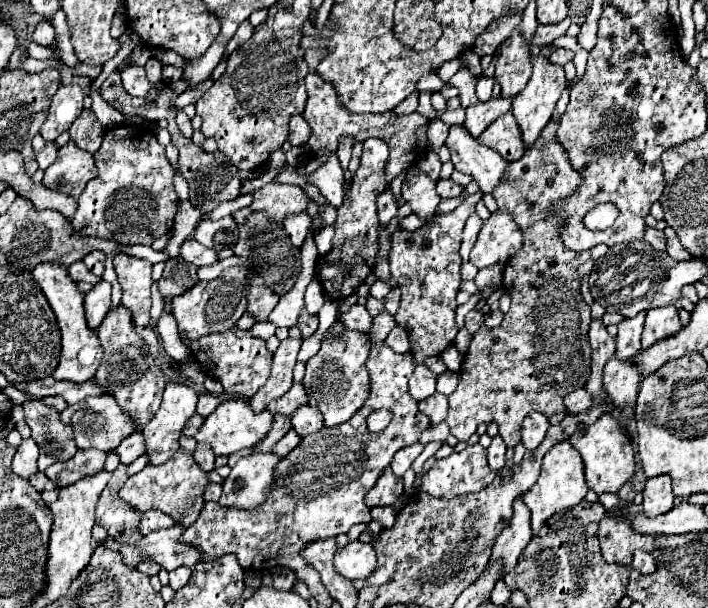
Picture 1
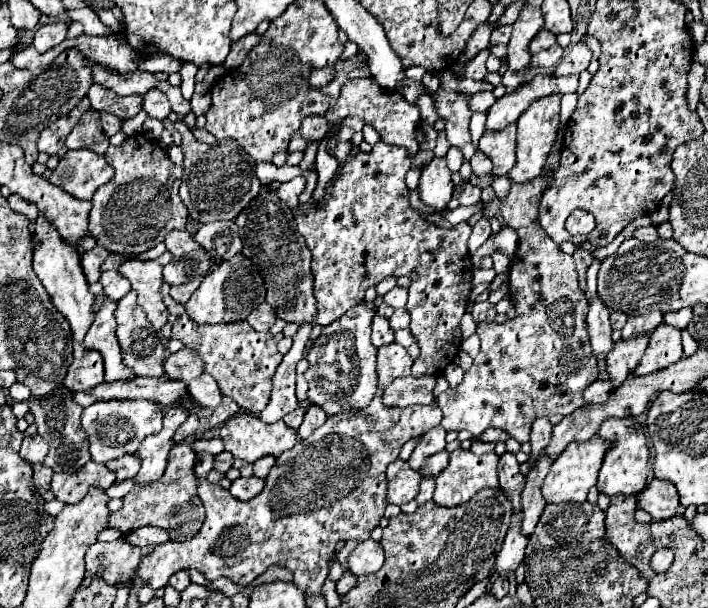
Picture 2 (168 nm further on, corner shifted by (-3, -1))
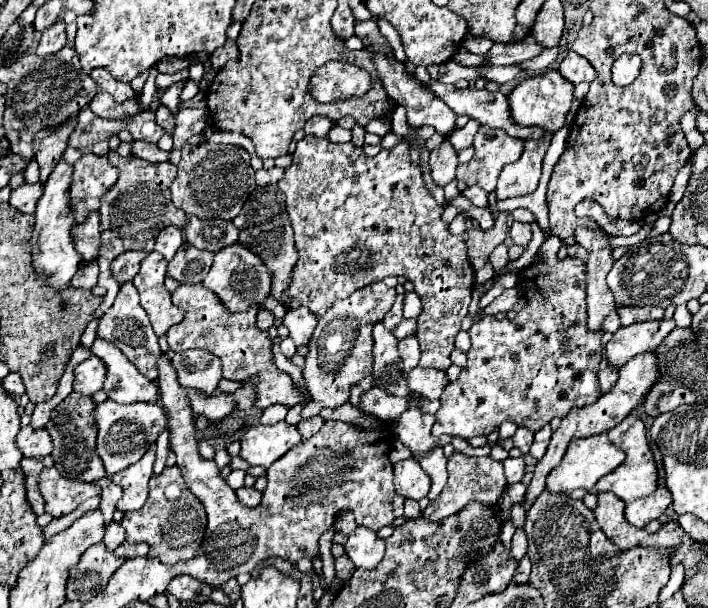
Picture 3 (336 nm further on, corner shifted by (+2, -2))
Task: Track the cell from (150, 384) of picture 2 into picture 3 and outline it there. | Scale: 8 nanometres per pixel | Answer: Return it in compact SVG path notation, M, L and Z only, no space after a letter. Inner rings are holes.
M188 389L188 397L192 403L192 411L196 415L204 415L208 421L220 421L236 409L236 401L232 395L222 393L220 389L214 395L202 395L194 389Z

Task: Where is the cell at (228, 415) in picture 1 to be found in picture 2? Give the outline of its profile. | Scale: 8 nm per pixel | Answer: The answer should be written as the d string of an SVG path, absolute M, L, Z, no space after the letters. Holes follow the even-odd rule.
M239 412L235 416L231 416L221 428L219 428L219 438L223 440L223 446L227 452L233 454L233 458L241 458L245 462L255 462L265 454L273 454L279 456L281 452L293 448L299 438L297 432L291 430L289 426L285 426L283 420L275 422L275 424L265 424L261 422L257 416L249 414L249 412Z

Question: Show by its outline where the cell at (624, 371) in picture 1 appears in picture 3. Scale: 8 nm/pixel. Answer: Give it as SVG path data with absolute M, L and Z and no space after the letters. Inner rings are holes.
M660 319L660 321L644 321L632 323L628 327L620 327L618 333L606 345L606 357L610 365L626 365L640 353L654 351L656 345L676 327L674 319Z

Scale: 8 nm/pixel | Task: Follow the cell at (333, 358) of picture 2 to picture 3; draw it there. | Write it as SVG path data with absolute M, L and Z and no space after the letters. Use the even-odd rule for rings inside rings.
M378 281L376 285L368 285L364 289L358 289L350 297L336 301L322 317L318 317L316 331L308 343L310 351L306 355L306 365L302 369L302 377L304 377L306 387L314 401L320 401L324 407L340 407L342 403L346 403L350 399L352 385L356 385L358 381L362 381L364 377L368 377L372 373L372 347L374 347L372 327L384 319L386 311L392 307L396 295L398 295L396 289L388 289L382 281Z

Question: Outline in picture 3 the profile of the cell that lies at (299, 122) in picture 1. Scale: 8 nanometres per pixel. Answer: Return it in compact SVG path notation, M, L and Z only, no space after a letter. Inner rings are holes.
M314 117L312 121L308 121L308 123L304 125L304 131L306 131L306 135L326 137L328 131L332 129L332 125L334 125L334 123L332 123L328 117Z

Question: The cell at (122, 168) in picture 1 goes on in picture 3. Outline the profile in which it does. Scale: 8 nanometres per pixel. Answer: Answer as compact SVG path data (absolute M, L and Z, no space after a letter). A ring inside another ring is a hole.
M134 155L120 157L114 163L120 171L118 183L104 195L102 207L100 207L100 225L102 225L102 249L98 257L100 265L100 279L98 285L106 287L106 297L100 303L100 307L92 313L90 321L100 319L114 303L120 283L112 277L110 263L124 251L134 251L134 249L144 249L144 251L154 251L154 239L160 229L168 225L176 225L182 229L186 225L186 213L180 211L178 207L172 205L170 199L170 183L176 177L176 165L170 161L166 163L148 163L144 159L138 159Z

